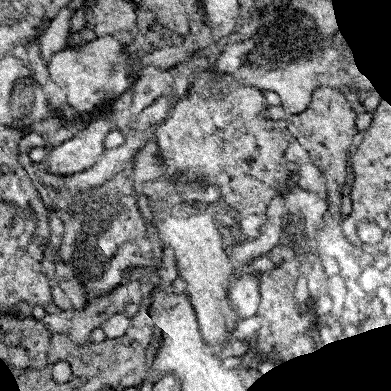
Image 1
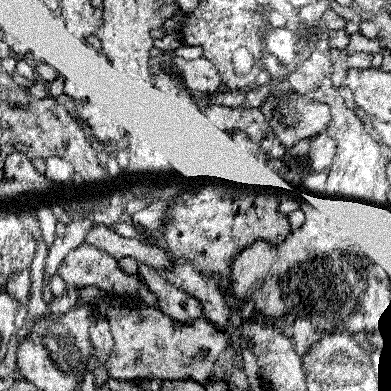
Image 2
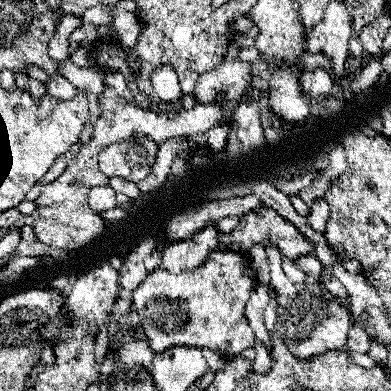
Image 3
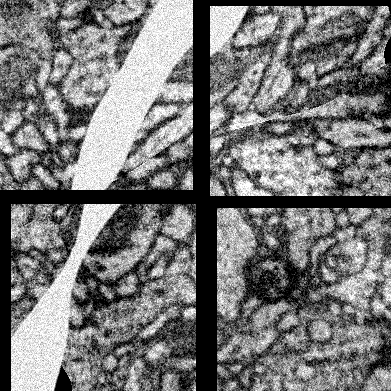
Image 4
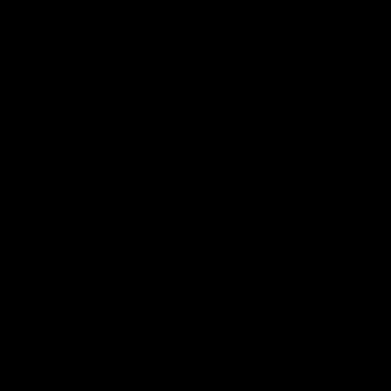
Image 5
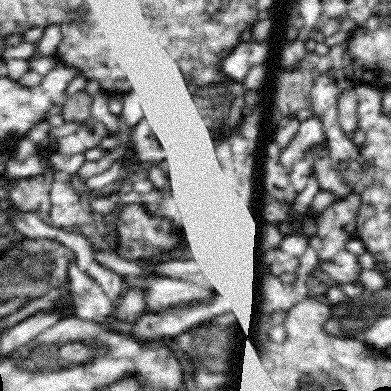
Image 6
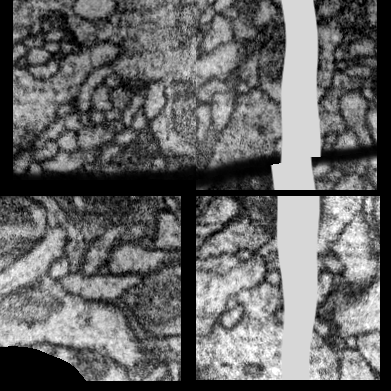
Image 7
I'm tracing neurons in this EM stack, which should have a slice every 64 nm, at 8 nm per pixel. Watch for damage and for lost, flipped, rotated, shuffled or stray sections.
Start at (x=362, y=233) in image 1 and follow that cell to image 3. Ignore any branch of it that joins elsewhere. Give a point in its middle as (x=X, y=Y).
(x=59, y=88)

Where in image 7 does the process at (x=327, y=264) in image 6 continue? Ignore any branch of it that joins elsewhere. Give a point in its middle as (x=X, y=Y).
(x=353, y=247)

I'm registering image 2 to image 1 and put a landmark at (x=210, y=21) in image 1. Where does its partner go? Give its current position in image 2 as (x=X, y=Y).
(x=265, y=357)

